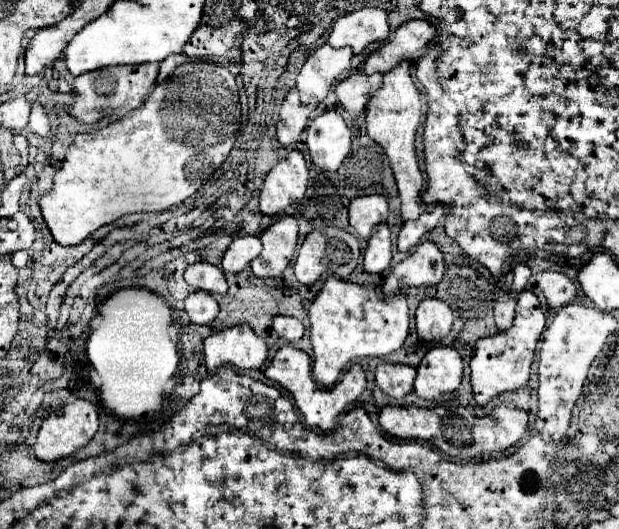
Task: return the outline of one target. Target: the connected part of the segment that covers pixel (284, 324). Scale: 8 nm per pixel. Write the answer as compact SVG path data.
M276 315L276 317L274 317L274 331L276 331L282 339L286 339L286 341L290 341L290 343L296 343L296 341L302 339L304 325L302 325L298 319L294 319L294 317Z

